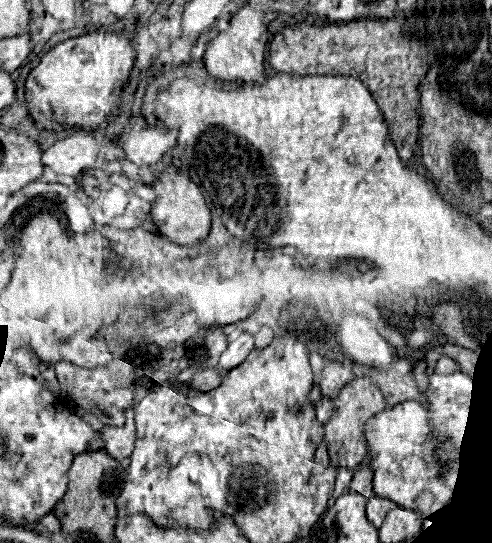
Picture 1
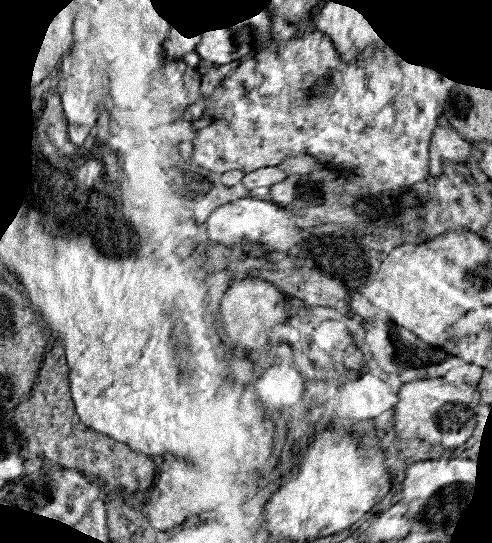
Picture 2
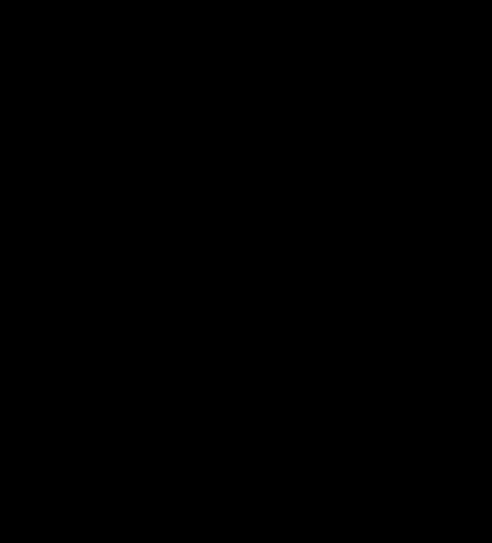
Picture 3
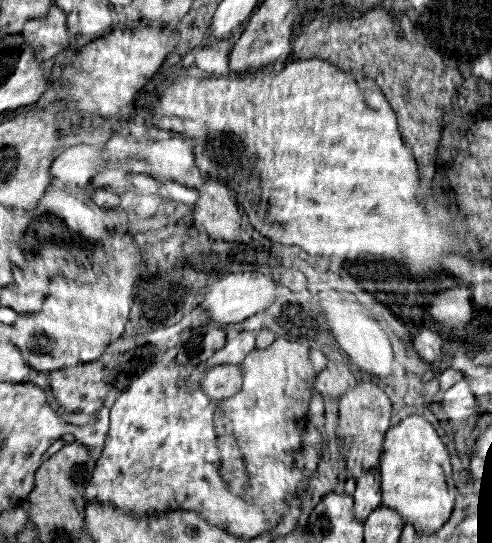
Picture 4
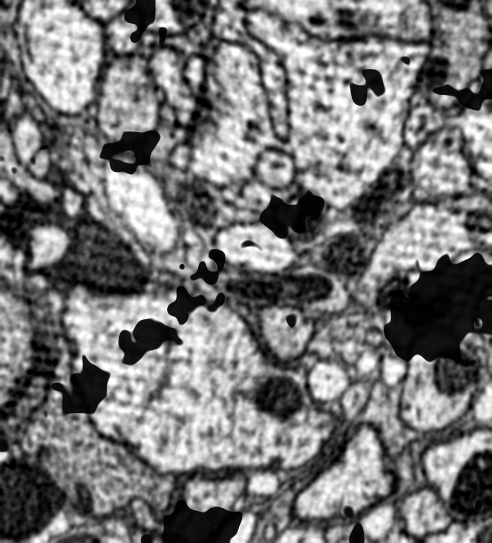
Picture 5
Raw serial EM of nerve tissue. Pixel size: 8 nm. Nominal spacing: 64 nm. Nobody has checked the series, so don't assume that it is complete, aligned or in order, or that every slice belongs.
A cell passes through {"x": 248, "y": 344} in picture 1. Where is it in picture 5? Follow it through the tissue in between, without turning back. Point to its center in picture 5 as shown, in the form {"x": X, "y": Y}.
{"x": 257, "y": 195}

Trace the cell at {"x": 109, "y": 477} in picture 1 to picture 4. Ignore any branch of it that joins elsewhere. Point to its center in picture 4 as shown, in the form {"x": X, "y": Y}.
{"x": 57, "y": 506}

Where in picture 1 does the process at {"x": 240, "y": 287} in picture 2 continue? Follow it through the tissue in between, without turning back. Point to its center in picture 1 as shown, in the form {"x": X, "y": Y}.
{"x": 181, "y": 214}

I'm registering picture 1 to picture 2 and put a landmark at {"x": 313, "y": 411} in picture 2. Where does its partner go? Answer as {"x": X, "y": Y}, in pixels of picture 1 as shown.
{"x": 112, "y": 135}

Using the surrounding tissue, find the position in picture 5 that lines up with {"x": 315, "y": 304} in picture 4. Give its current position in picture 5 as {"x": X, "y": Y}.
{"x": 176, "y": 223}

